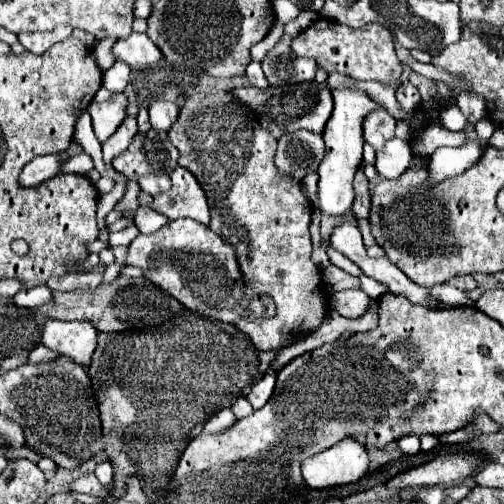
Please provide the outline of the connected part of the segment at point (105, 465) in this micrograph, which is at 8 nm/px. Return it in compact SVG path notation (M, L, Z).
M102 462L102 464L96 466L96 478L100 480L100 484L112 484L114 474L112 474L110 462Z

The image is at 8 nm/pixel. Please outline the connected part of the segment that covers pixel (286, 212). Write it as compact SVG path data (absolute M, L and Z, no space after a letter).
M214 88L208 94L190 96L182 106L174 128L168 130L168 136L180 152L178 164L190 170L206 192L212 214L210 230L222 236L236 250L238 266L244 278L246 298L262 294L274 298L274 318L242 316L234 326L240 332L248 334L258 350L280 350L294 344L302 336L316 332L330 310L330 292L322 280L322 270L312 262L312 242L308 230L312 202L302 194L298 180L292 180L292 176L282 176L272 164L276 152L276 138L270 136L270 132L266 132L264 128L260 128L250 108L246 108L240 100L234 100L232 90L224 88Z

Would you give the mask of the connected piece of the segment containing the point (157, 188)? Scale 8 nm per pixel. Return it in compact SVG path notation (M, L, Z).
M152 172L152 174L140 176L138 184L140 184L140 188L142 188L146 194L154 196L154 194L160 194L160 192L164 192L164 190L170 188L170 178L168 178L168 174L154 174L154 172Z

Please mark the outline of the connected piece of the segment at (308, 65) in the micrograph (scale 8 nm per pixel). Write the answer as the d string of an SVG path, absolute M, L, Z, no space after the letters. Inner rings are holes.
M284 34L262 60L262 70L266 74L266 80L272 86L306 82L306 80L314 80L316 76L314 60L294 56L290 52L290 42L292 42L292 36Z

